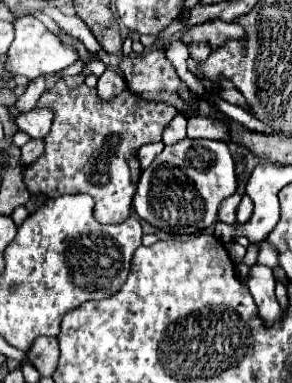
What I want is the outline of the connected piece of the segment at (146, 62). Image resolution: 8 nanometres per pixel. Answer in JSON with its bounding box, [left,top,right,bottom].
[119,47,199,117]

